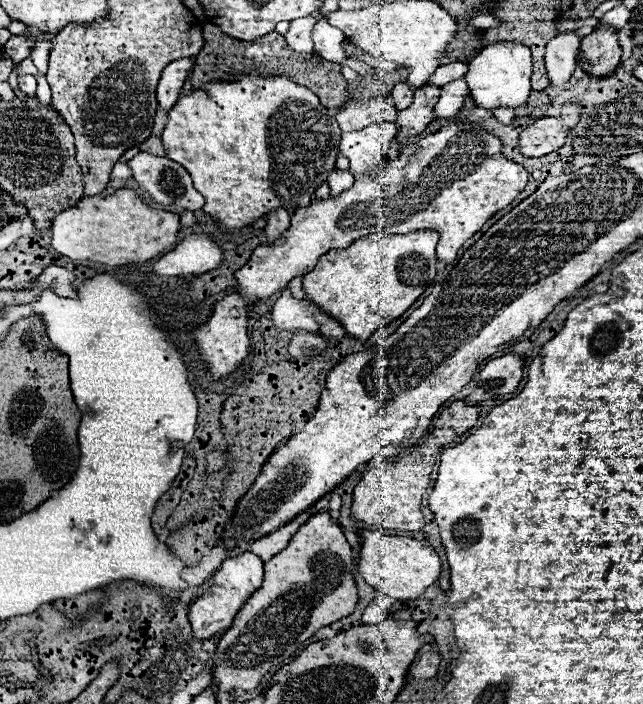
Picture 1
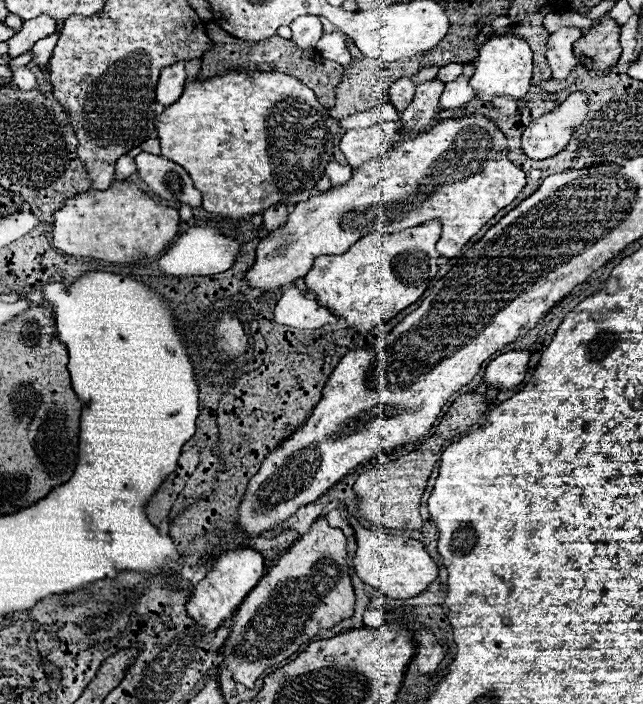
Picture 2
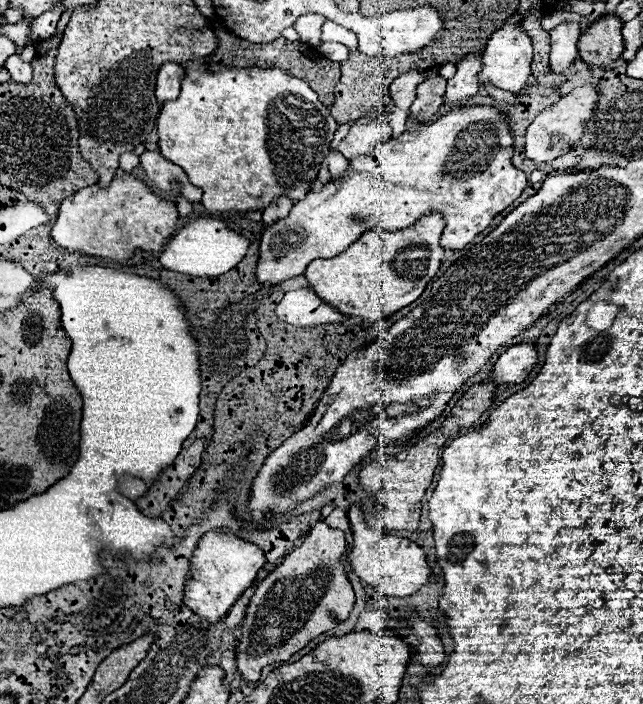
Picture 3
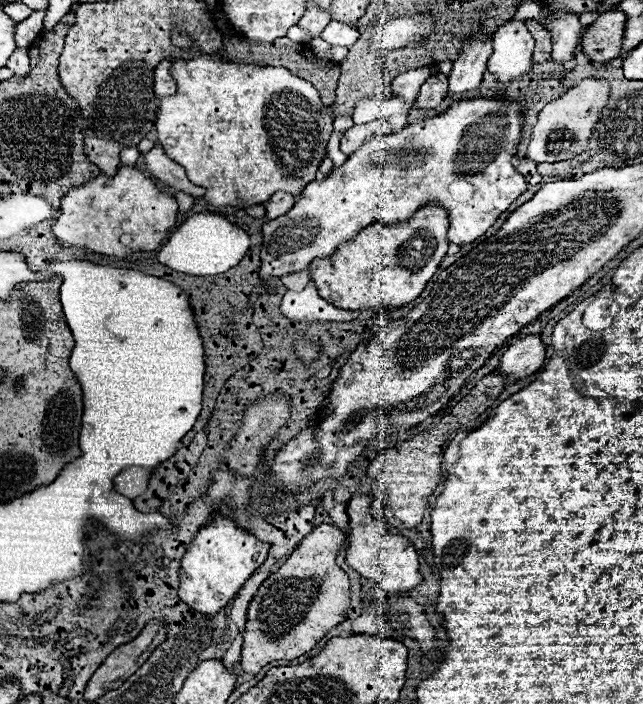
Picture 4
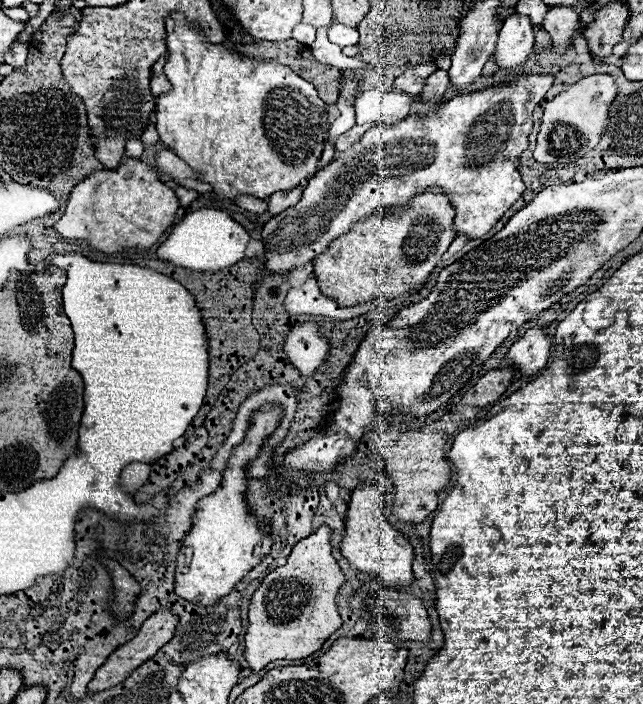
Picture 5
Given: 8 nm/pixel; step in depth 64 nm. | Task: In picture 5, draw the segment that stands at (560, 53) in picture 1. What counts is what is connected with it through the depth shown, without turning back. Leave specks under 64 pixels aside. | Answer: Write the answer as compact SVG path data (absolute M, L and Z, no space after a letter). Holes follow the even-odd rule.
M552 6L546 12L540 28L552 36L556 48L566 50L572 36L578 32L578 14L570 6Z

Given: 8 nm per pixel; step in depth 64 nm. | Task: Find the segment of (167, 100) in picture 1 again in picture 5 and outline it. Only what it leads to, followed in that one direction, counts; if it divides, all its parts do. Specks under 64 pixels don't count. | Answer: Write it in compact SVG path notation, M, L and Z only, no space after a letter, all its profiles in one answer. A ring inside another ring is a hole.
M160 56L154 66L152 66L152 78L150 78L150 88L152 88L152 94L154 96L160 96L162 92L168 92L172 86L168 82L168 78L164 76L162 72L162 66L166 64L166 56Z

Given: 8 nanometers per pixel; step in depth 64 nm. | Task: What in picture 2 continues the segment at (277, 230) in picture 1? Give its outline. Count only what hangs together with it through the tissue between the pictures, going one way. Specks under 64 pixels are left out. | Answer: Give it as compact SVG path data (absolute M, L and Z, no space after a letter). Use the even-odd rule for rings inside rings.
M280 202L280 204L272 206L272 208L268 208L262 216L264 216L264 228L268 232L272 232L272 230L276 230L278 226L282 226L286 222L286 218L288 218L288 206Z

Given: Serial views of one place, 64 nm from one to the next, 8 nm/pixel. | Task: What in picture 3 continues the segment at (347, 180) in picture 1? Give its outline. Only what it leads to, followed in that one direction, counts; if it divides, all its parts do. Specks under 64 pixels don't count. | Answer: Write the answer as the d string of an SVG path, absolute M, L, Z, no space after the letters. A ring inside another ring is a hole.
M330 148L330 154L326 156L326 160L328 160L328 168L330 168L332 178L340 178L340 176L346 172L348 160L346 160L338 150L332 150L332 148Z

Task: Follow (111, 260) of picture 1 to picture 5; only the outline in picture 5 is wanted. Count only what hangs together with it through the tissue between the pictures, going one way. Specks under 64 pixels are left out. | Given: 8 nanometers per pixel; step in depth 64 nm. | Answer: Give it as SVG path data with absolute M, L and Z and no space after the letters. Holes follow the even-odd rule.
M122 158L116 170L100 170L86 176L74 186L68 198L64 216L54 224L54 230L64 238L76 238L92 244L102 252L118 252L124 248L150 248L174 224L178 198L168 188L158 172L134 158Z

